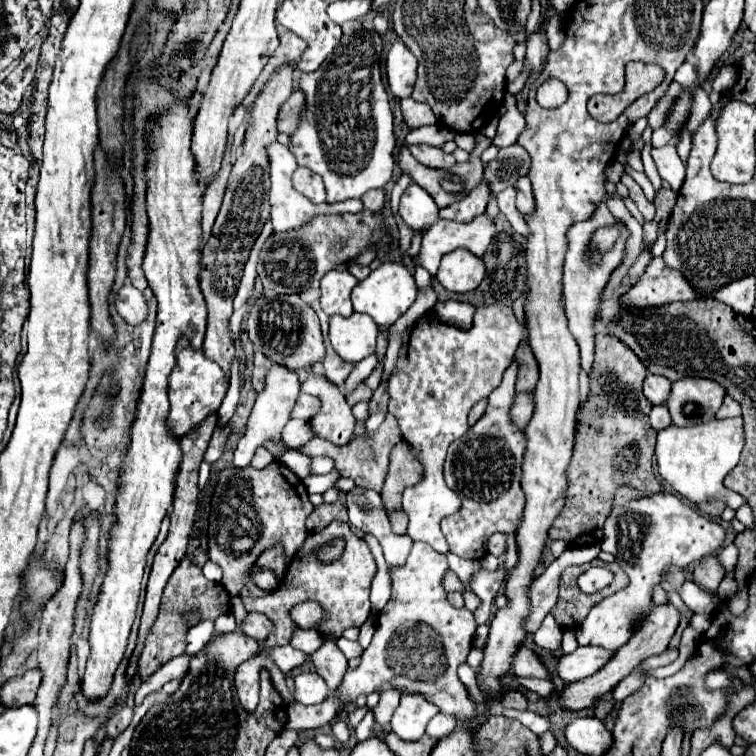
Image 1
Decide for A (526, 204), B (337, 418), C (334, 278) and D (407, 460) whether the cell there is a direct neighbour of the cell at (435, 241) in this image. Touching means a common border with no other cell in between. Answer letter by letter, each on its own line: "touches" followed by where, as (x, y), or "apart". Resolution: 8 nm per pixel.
A: apart
B: apart
C: apart
D: apart

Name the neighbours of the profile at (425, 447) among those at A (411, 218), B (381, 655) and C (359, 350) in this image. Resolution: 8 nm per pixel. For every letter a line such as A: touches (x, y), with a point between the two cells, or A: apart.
A: apart
B: touches (430, 545)
C: apart

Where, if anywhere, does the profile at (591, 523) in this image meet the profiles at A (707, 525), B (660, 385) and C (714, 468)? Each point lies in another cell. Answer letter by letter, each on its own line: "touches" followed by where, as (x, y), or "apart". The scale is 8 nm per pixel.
A: touches (604, 524)
B: touches (643, 391)
C: touches (654, 445)

